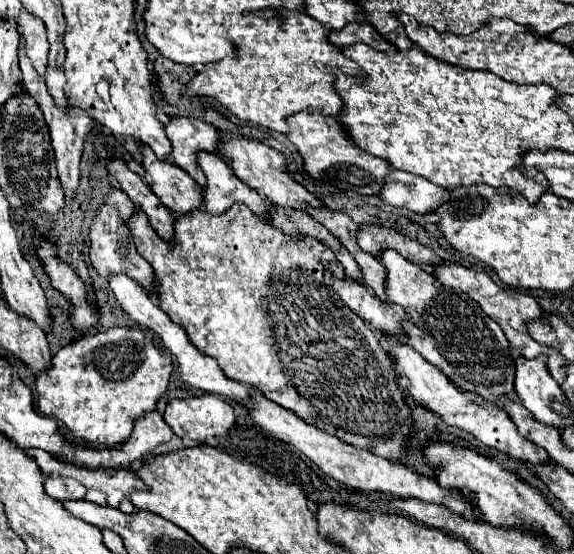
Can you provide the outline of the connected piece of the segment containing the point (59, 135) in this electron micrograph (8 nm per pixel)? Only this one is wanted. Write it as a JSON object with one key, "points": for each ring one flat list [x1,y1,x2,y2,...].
{"points":[[19,54,19,66,23,72,25,92,37,102,37,106,43,112,45,124,49,128,51,146,55,150,55,162,57,162,57,178,59,178,61,188,65,192,65,200,73,202,75,190,79,188,79,178,81,178,79,162,81,162,81,154,83,154,83,142,85,142,87,132,93,128,93,120,83,110,77,110,77,108,69,108,69,114,65,114,63,110,57,110,57,106,53,106,53,98,49,98,49,92,45,90,43,78,37,78,37,74,33,74,33,66,29,66,29,58,25,58,25,54]]}

